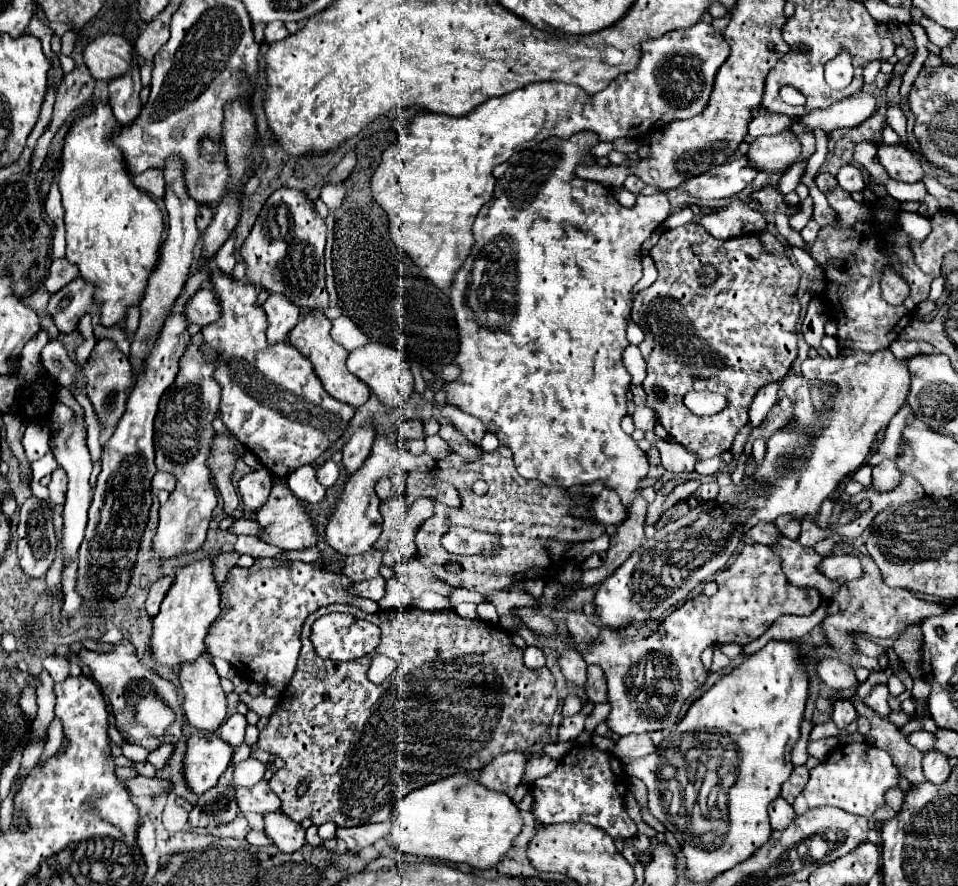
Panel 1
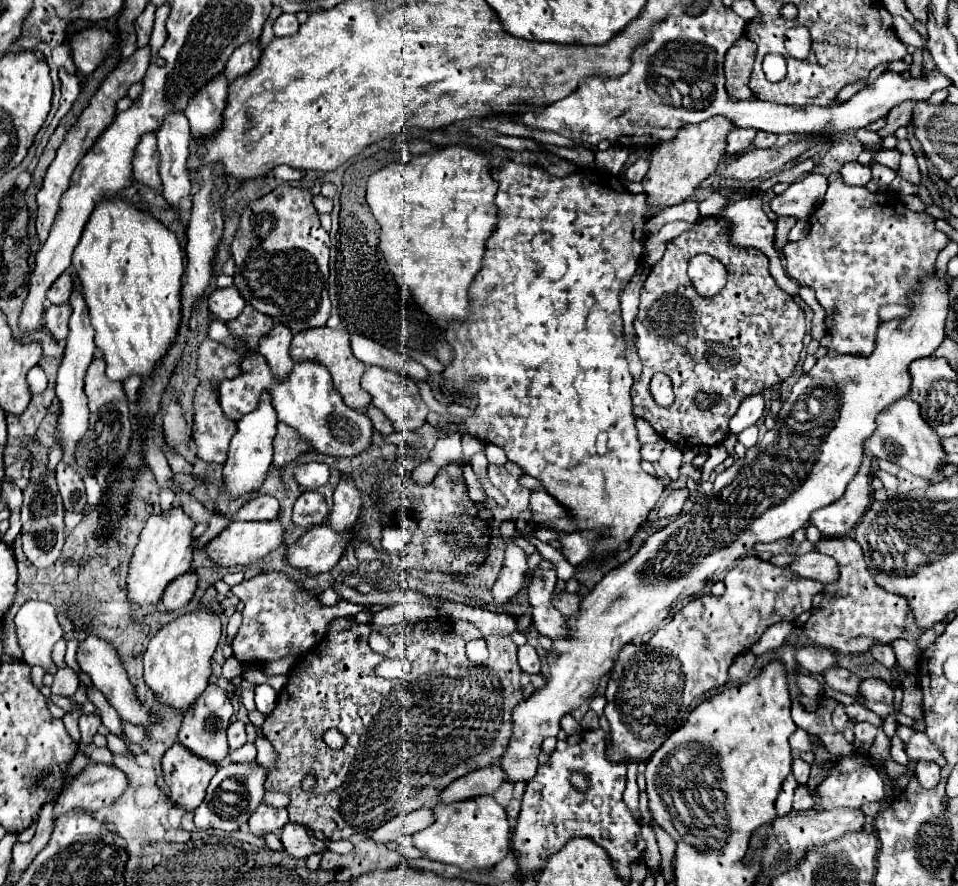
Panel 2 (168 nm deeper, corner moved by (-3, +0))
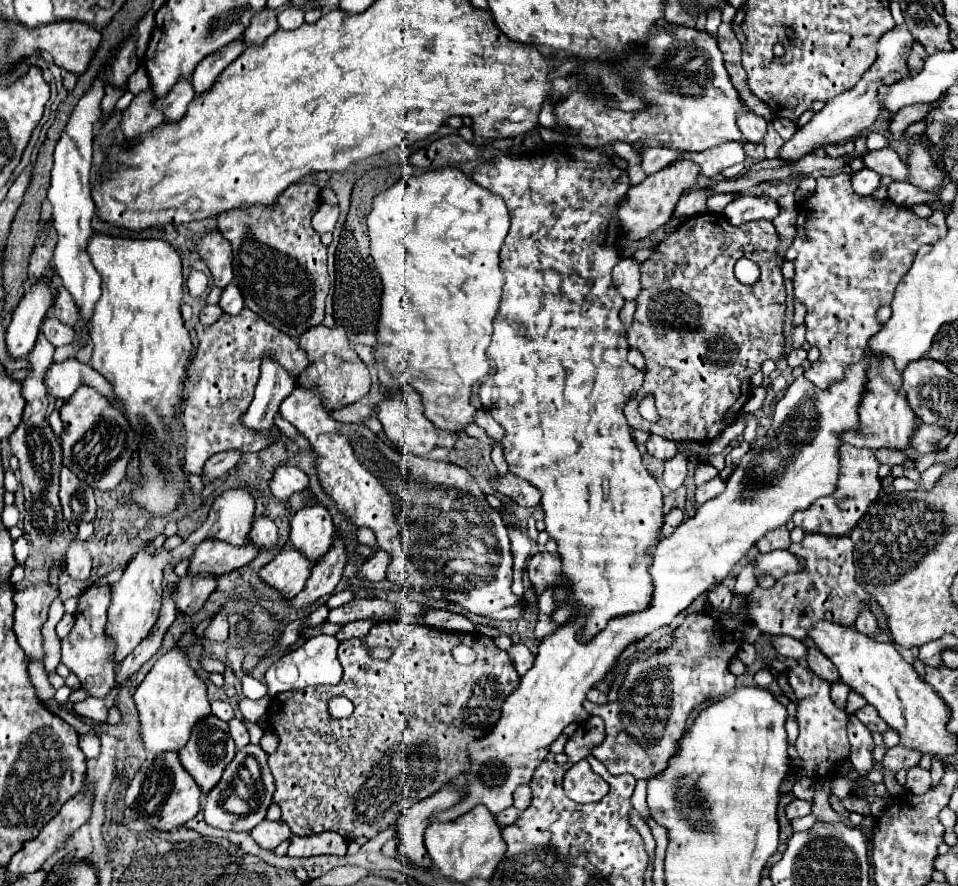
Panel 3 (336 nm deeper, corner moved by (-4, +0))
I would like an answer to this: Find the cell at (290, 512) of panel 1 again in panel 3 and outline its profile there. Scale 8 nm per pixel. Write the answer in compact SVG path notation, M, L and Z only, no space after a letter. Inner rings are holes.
M221 539L203 541L191 557L189 575L225 575L253 561L259 555L259 547L253 541L237 547Z

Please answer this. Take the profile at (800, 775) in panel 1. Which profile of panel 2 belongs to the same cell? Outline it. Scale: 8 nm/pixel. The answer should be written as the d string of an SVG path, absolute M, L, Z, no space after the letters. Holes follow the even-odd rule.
M798 787L796 793L794 793L794 809L806 811L806 809L812 809L812 807L814 807L814 799L812 799L808 787Z

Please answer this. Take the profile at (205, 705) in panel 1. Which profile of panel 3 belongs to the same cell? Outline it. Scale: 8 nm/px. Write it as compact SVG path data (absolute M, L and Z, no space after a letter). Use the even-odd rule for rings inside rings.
M207 715L201 721L197 721L193 731L191 731L189 741L179 751L181 763L193 775L193 779L201 785L203 793L207 793L209 789L213 789L213 785L217 785L217 781L221 779L223 769L229 765L229 761L233 757L235 757L235 743L229 735L229 725L215 715Z

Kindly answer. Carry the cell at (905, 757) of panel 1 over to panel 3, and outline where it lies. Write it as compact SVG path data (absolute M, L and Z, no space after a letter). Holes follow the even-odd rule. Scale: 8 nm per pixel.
M811 647L811 649L809 649L807 663L809 663L811 671L813 671L815 675L823 677L825 681L829 681L829 683L841 681L837 667L835 667L835 665L831 663L831 659L829 659L829 657L825 657L825 655L823 655L823 653L821 653L817 647Z

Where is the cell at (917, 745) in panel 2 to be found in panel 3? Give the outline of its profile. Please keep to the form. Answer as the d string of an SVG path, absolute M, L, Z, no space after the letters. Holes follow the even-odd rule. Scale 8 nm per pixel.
M897 745L897 747L891 747L887 749L885 753L885 759L883 759L883 767L885 769L891 769L891 771L899 771L899 769L911 769L915 765L919 765L923 753L917 751L917 749L907 749L903 745Z

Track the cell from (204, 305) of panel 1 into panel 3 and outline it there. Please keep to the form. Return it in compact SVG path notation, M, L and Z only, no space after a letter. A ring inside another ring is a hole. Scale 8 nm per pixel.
M231 283L231 285L227 285L227 287L223 289L219 307L221 307L223 313L227 313L227 315L237 315L237 313L241 313L241 309L243 309L243 297L241 297L241 291L237 289L237 285Z

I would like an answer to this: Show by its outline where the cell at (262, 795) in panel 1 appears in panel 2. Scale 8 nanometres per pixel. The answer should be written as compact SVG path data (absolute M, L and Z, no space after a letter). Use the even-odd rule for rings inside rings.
M262 803L256 813L250 817L248 827L256 837L264 837L268 833L280 831L288 823L288 811L286 809L274 809Z

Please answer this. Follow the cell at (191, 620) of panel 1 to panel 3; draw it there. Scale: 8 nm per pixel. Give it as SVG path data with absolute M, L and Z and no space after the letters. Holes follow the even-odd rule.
M173 645L163 657L157 659L143 683L137 687L133 699L139 709L141 735L149 753L179 751L181 745L189 741L189 733L199 721L199 717L211 713L211 705L207 699L207 683L191 669L189 657L179 645Z

